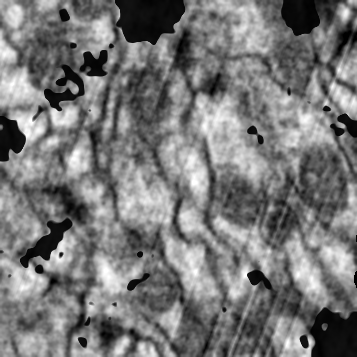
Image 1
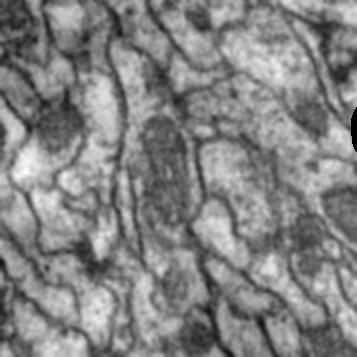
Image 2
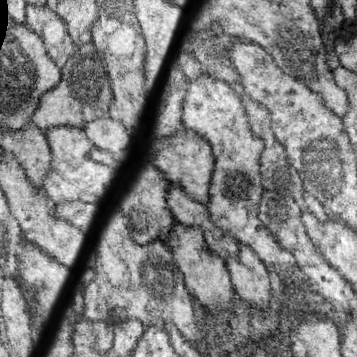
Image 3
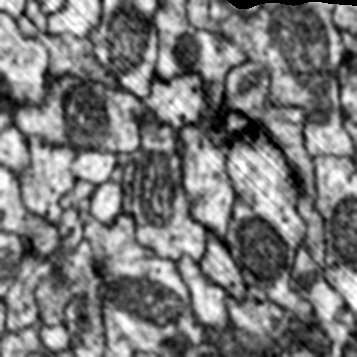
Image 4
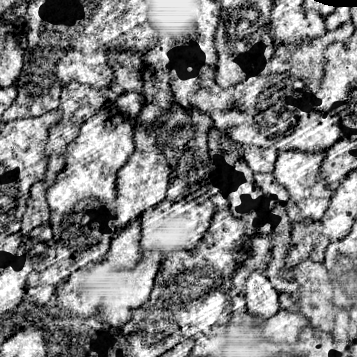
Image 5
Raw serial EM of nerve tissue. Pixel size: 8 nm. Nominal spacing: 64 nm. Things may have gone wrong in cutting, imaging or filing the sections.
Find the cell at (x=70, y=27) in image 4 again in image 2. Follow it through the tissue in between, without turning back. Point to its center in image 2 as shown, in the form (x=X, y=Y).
(x=52, y=83)

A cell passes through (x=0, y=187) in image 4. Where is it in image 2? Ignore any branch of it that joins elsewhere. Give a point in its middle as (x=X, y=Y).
(x=60, y=307)

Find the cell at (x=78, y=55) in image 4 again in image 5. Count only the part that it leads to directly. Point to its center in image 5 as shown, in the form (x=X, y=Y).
(x=307, y=64)

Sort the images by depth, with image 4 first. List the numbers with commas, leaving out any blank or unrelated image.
4, 5, 1, 3, 2

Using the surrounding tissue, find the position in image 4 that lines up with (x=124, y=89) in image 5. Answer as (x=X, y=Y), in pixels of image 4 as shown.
(x=238, y=115)

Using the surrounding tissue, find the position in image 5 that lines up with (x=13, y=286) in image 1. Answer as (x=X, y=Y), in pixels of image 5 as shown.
(x=296, y=335)

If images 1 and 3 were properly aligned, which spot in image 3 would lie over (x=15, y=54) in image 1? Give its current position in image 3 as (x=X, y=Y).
(x=56, y=69)

